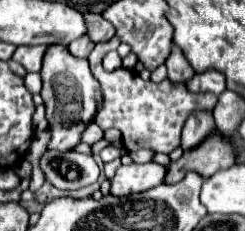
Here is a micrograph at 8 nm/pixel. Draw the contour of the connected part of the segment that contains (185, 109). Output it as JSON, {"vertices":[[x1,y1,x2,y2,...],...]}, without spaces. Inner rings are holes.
{"vertices":[[114,36,108,42,100,42,94,46,92,54,88,56,90,60,90,70,94,78,100,82,102,92,104,92,104,106,98,112,96,124,102,130,108,128,118,128,122,132,122,144,128,152,148,148,154,152,170,154,180,146,180,132,184,122,192,112,198,110,214,110,218,96,214,94,190,94,186,86,174,86,172,82,164,80,160,84,154,84,152,80,142,80,136,72,120,68,114,72,106,72,102,68,102,58,106,52,118,48,118,38]]}

